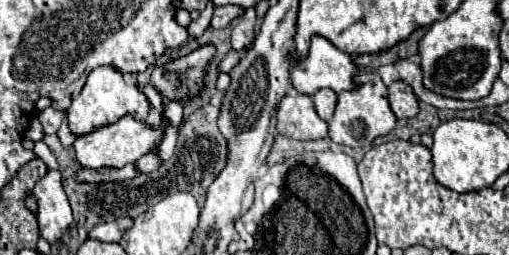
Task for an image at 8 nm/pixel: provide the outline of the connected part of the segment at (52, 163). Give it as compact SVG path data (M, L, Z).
M37 141L33 151L35 151L35 155L37 155L39 159L43 159L43 161L47 163L47 167L49 167L49 169L57 169L57 167L59 167L59 165L57 165L57 159L55 159L55 155L49 151L49 147L47 147L43 141Z

